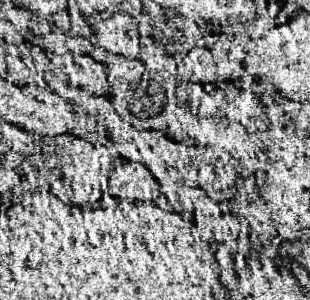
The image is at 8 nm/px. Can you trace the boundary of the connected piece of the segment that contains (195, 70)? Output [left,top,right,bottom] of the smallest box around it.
[177,46,219,84]

